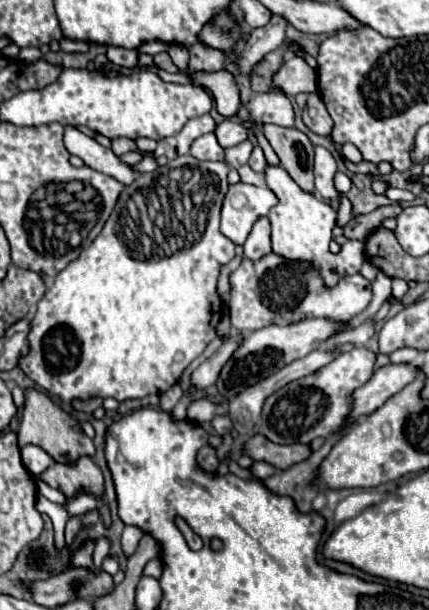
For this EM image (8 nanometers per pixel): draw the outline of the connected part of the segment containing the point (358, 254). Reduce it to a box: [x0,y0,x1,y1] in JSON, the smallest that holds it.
[265,165,365,287]

